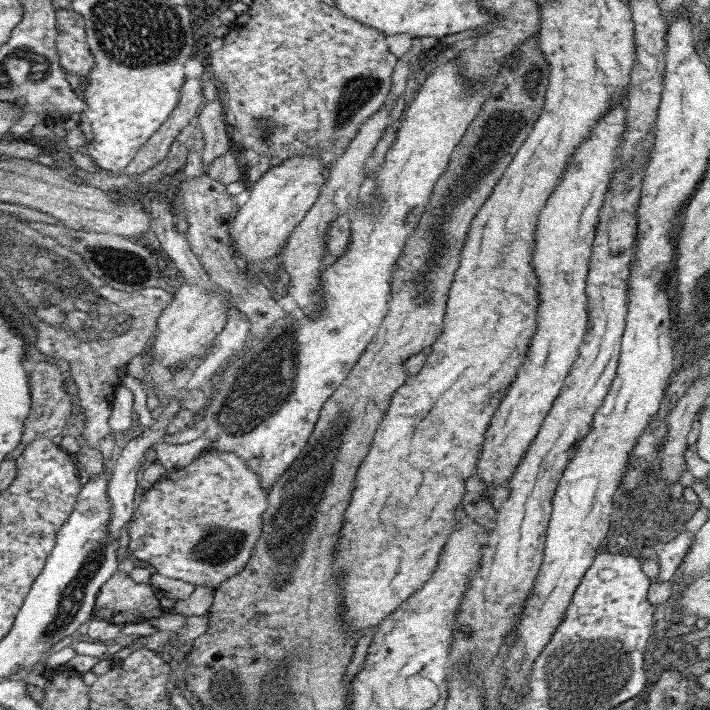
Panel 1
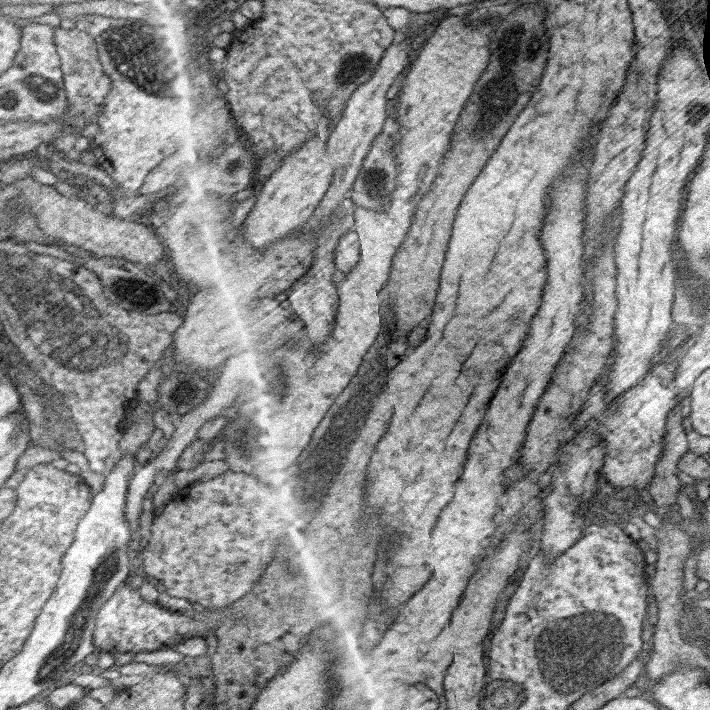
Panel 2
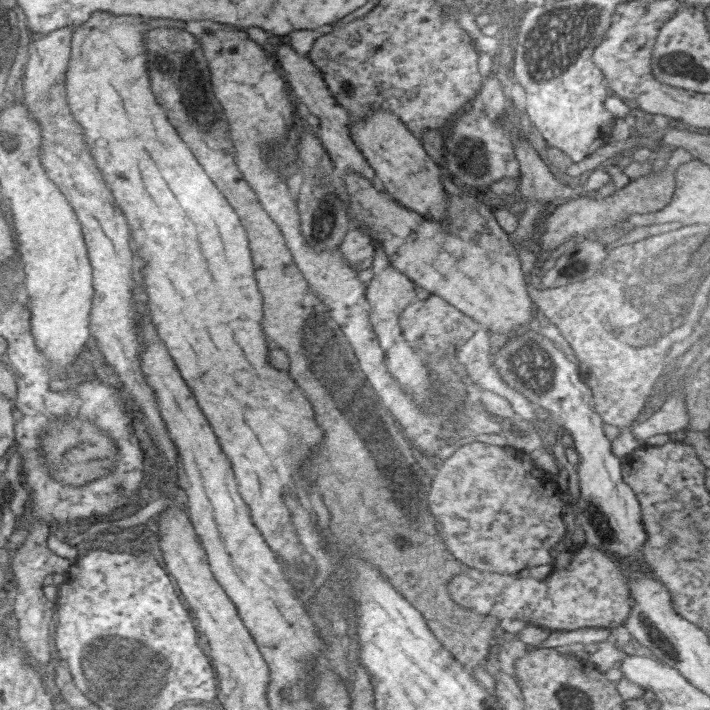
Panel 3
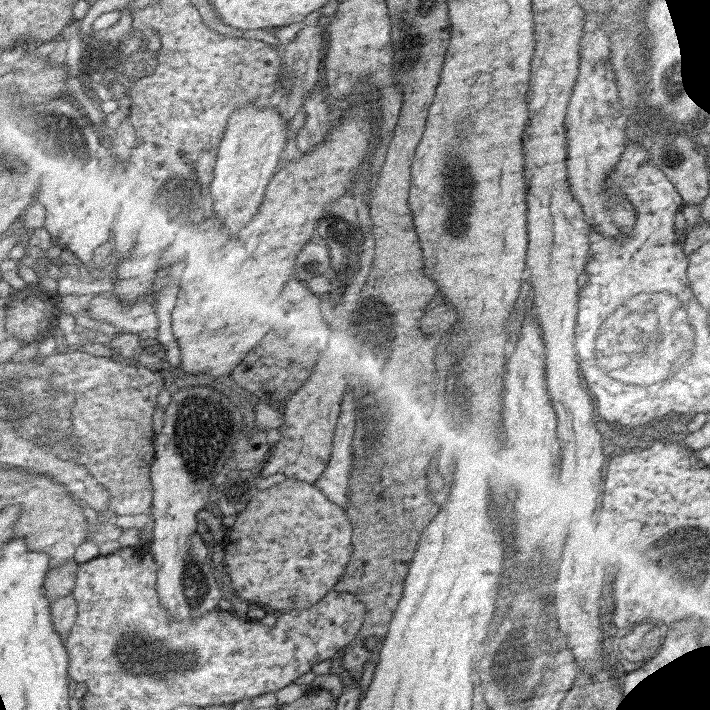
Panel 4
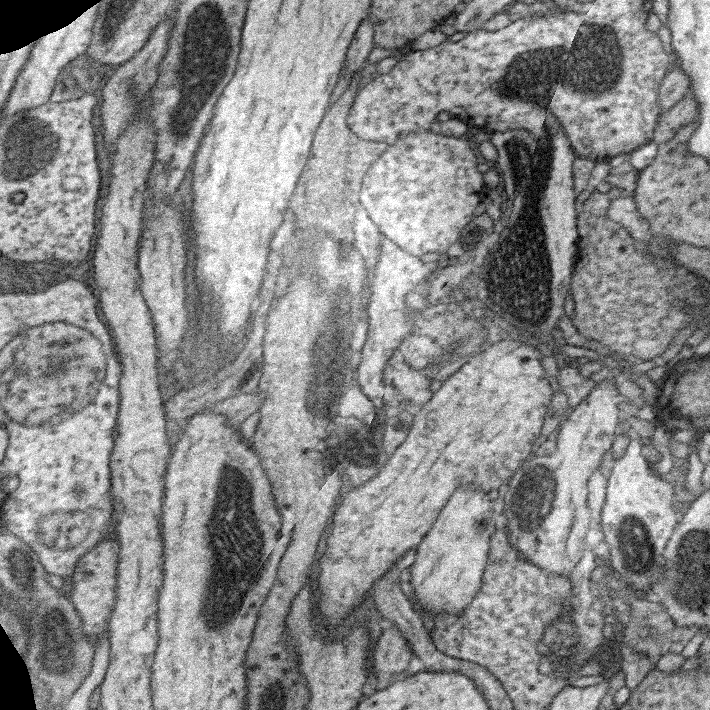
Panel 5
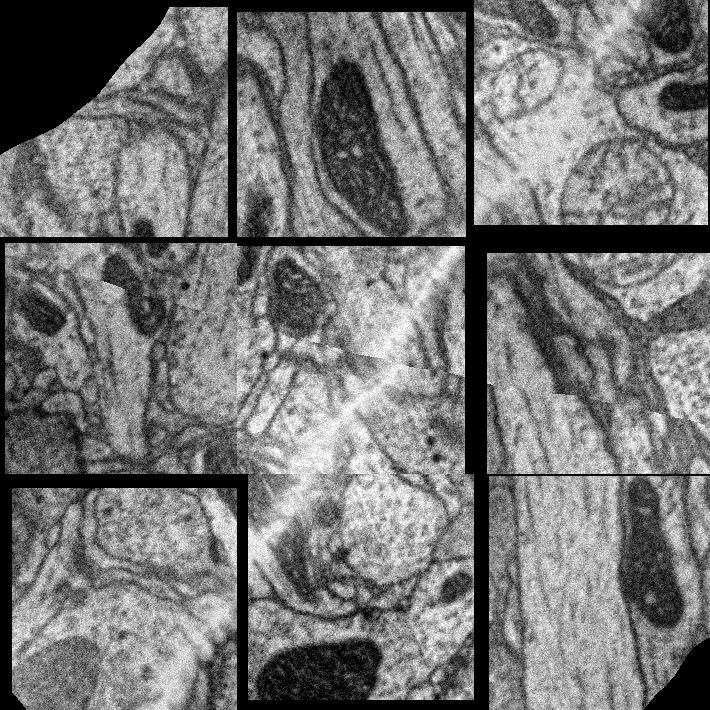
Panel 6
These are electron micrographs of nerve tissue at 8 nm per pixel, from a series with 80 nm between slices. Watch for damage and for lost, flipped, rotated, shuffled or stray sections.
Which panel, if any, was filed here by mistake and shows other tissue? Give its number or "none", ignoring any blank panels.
none

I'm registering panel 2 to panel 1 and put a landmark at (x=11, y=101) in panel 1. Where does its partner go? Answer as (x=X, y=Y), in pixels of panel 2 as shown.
(x=17, y=126)

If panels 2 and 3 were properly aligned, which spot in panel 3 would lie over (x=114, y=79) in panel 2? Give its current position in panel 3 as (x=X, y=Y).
(x=601, y=54)

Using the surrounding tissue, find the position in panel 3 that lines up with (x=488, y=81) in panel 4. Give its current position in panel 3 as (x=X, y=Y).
(x=128, y=153)

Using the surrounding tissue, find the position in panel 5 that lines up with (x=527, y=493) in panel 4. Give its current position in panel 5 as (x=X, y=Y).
(x=188, y=226)

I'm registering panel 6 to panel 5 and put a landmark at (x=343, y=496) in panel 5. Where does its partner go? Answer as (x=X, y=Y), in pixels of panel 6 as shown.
(x=282, y=222)

